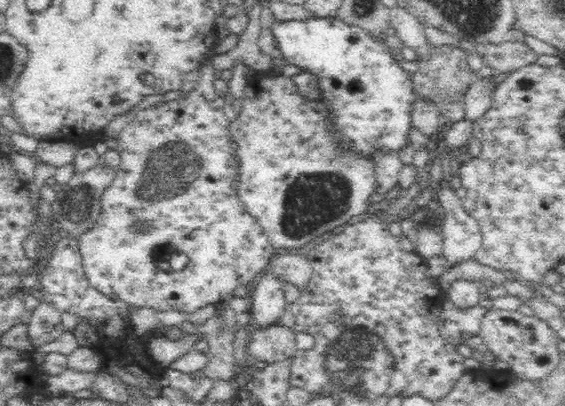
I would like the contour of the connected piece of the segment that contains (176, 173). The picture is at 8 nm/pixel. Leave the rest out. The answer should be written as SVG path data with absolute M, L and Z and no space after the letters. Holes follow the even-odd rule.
M184 97L169 101L156 103L138 111L134 119L129 121L118 133L119 166L116 168L115 178L103 188L102 214L91 231L79 238L86 276L91 286L99 289L108 296L123 299L129 305L137 308L153 308L159 311L177 310L191 314L195 309L211 307L219 302L225 294L231 294L237 286L247 285L257 279L266 271L273 256L274 247L271 246L263 228L245 211L244 205L239 202L238 194L235 194L235 150L231 150L230 121L223 112L224 100L219 98L191 98ZM171 252L183 252L189 258L187 266L181 271L173 271L164 274L160 271L163 259L170 256Z

